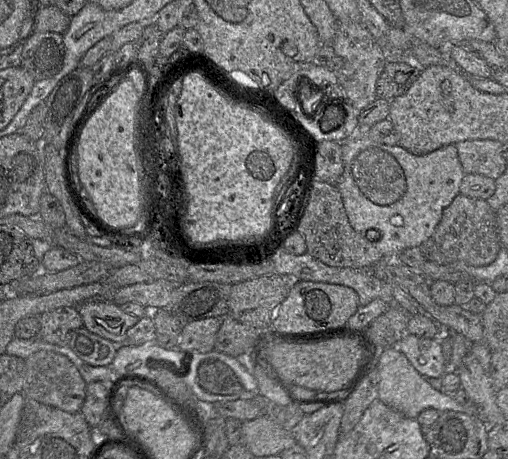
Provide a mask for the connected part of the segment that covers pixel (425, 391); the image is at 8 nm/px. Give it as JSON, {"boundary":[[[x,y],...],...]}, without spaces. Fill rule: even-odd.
{"boundary":[[[387,347],[378,351],[378,398],[386,406],[400,412],[407,418],[416,419],[419,414],[426,409],[435,409],[438,412],[444,411],[456,411],[462,412],[469,415],[478,415],[478,409],[472,402],[464,404],[458,403],[451,396],[445,392],[440,392],[434,389],[426,380],[429,377],[423,377],[408,361],[406,356],[399,351],[396,347]]]}

